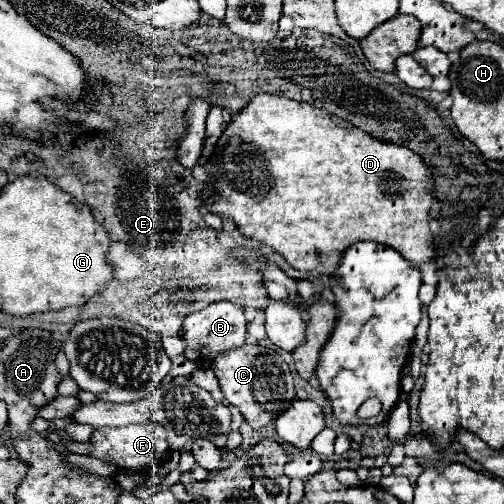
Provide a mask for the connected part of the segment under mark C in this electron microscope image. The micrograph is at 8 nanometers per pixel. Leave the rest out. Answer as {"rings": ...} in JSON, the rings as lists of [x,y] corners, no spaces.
{"rings":[[[242,344],[238,348],[226,350],[210,360],[212,370],[220,382],[222,394],[228,404],[236,406],[250,426],[262,428],[272,422],[280,412],[288,408],[288,402],[296,398],[292,376],[288,364],[282,360],[278,352],[270,352],[260,344]]]}

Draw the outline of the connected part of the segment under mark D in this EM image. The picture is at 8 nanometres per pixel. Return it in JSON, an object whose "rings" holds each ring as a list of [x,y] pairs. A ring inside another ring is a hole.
{"rings":[[[256,94],[234,118],[232,122],[226,124],[222,136],[218,138],[216,146],[214,146],[214,154],[208,158],[208,162],[204,164],[204,170],[210,176],[210,186],[214,190],[214,204],[210,206],[212,214],[218,214],[220,218],[230,218],[232,222],[236,222],[238,230],[264,244],[270,246],[274,252],[282,254],[288,264],[296,270],[302,272],[316,272],[316,274],[332,274],[338,266],[340,254],[352,244],[352,242],[360,242],[360,240],[372,240],[372,242],[380,242],[386,246],[392,246],[394,250],[398,250],[402,254],[402,258],[410,260],[412,266],[418,266],[422,262],[430,262],[434,258],[434,250],[430,248],[432,244],[432,232],[428,226],[430,220],[430,204],[434,200],[432,196],[432,180],[430,180],[430,170],[426,168],[426,164],[422,162],[422,158],[418,154],[414,154],[410,148],[402,146],[402,144],[394,144],[394,142],[384,142],[374,138],[372,134],[356,128],[354,124],[332,116],[308,102],[298,102],[298,100],[290,100],[286,96],[276,96],[276,94]]]}

